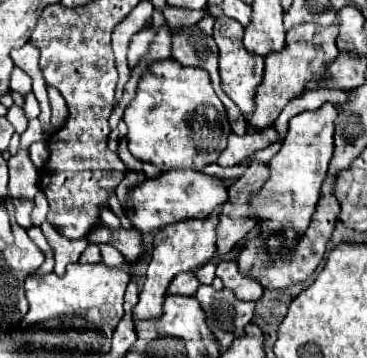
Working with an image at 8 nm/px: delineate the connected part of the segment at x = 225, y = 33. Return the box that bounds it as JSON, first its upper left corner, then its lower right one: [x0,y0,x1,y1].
[213,16,265,116]

